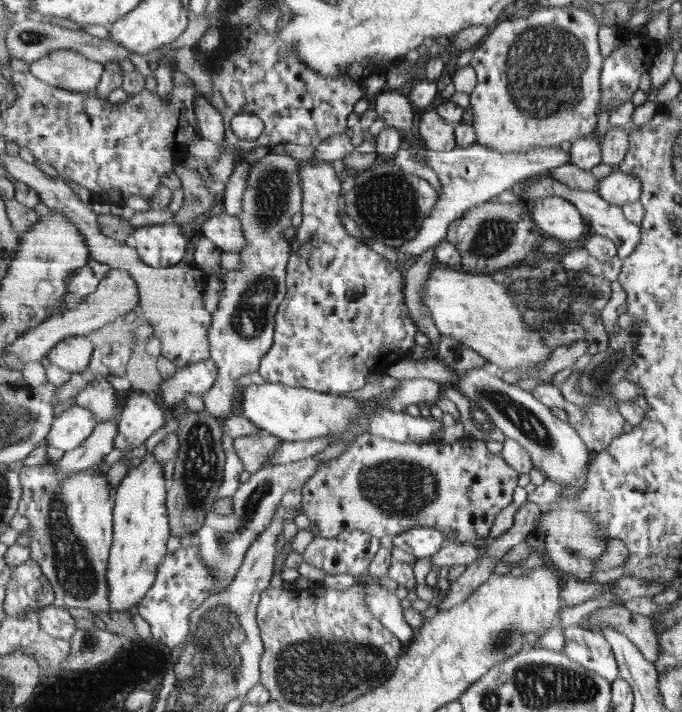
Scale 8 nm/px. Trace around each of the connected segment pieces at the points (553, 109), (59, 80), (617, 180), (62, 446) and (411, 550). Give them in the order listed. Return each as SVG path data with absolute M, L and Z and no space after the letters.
M575 4L568 7L550 7L545 6L531 12L527 17L515 17L506 15L501 19L497 26L492 30L489 36L481 45L474 50L473 58L470 66L476 70L478 84L475 91L470 95L470 106L472 108L474 118L473 126L475 128L479 144L487 146L487 148L495 148L499 152L513 152L513 154L527 154L535 148L555 148L561 146L563 142L573 143L575 140L594 134L597 130L597 114L599 106L602 102L602 70L605 66L606 58L601 55L599 50L599 20L595 18L595 14L591 14L589 10L577 8Z
M66 49L48 52L29 65L30 72L47 85L82 94L97 90L106 72L102 63Z
M613 169L600 181L600 196L610 204L623 207L629 202L641 201L642 180L637 175Z
M75 404L54 418L47 441L65 453L75 450L93 434L97 424L97 416L89 408Z
M432 527L405 530L393 538L395 547L418 559L428 558L441 550L447 542L443 532Z

